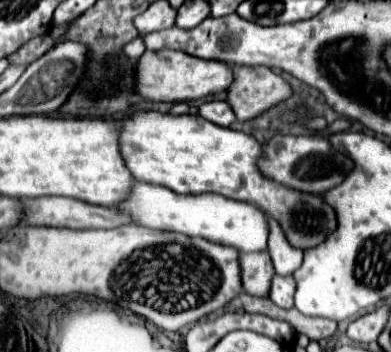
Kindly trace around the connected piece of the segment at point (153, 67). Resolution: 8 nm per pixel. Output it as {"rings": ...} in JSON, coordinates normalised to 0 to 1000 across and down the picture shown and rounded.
{"rings":[[[373,145],[358,162],[358,270],[384,287],[501,287],[563,259],[583,259],[598,236],[593,185],[547,168],[491,162],[465,145]]]}

